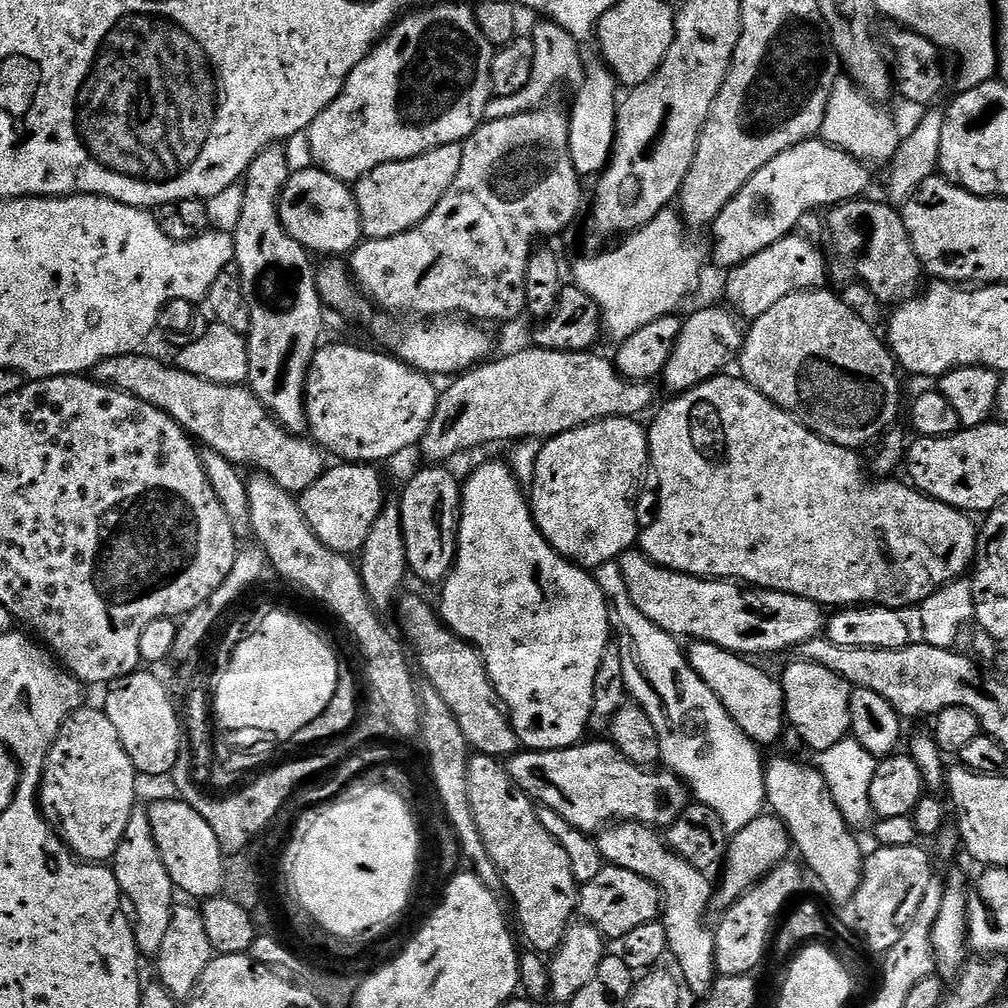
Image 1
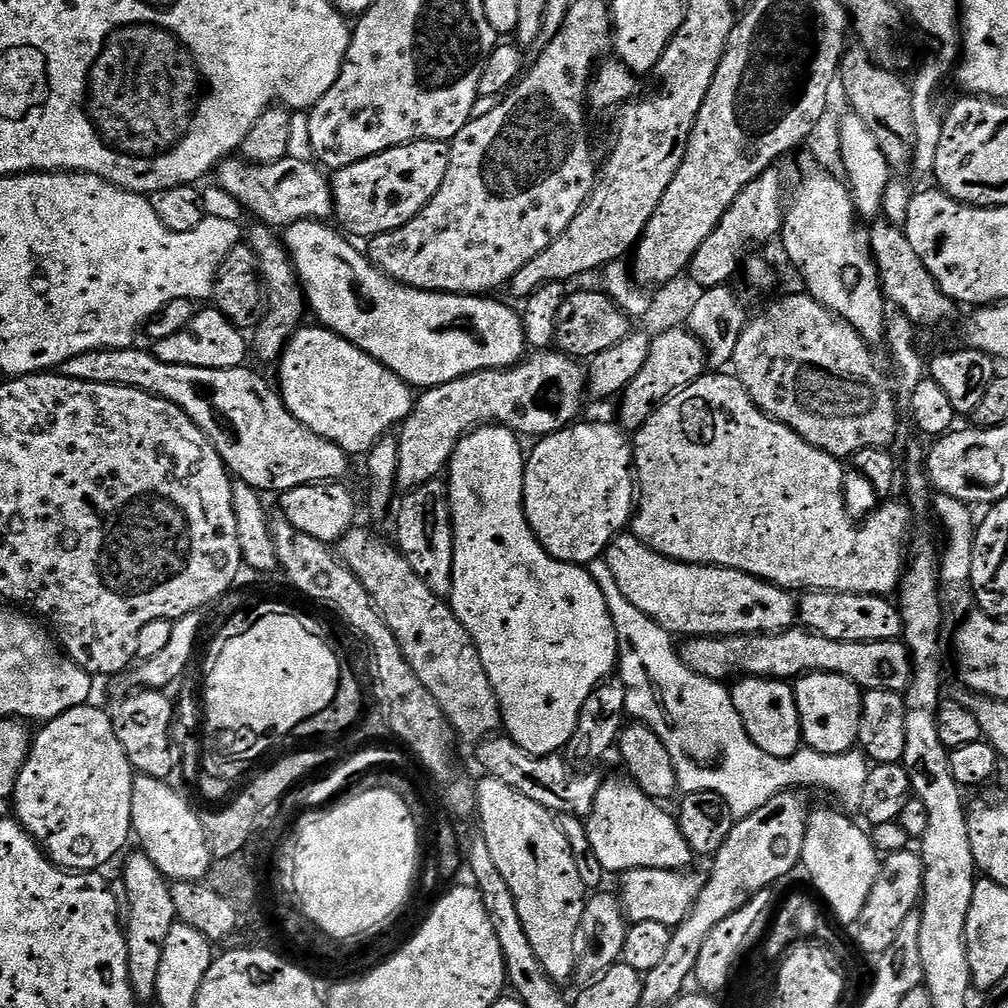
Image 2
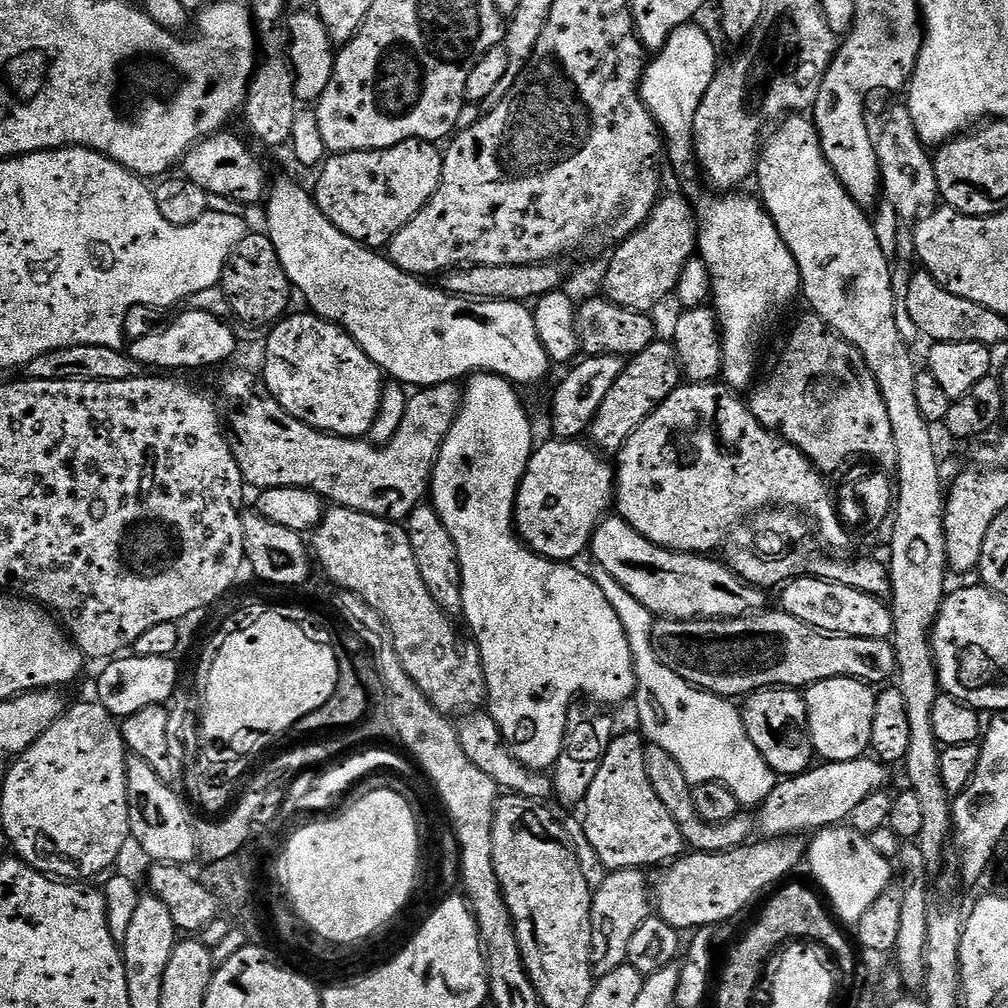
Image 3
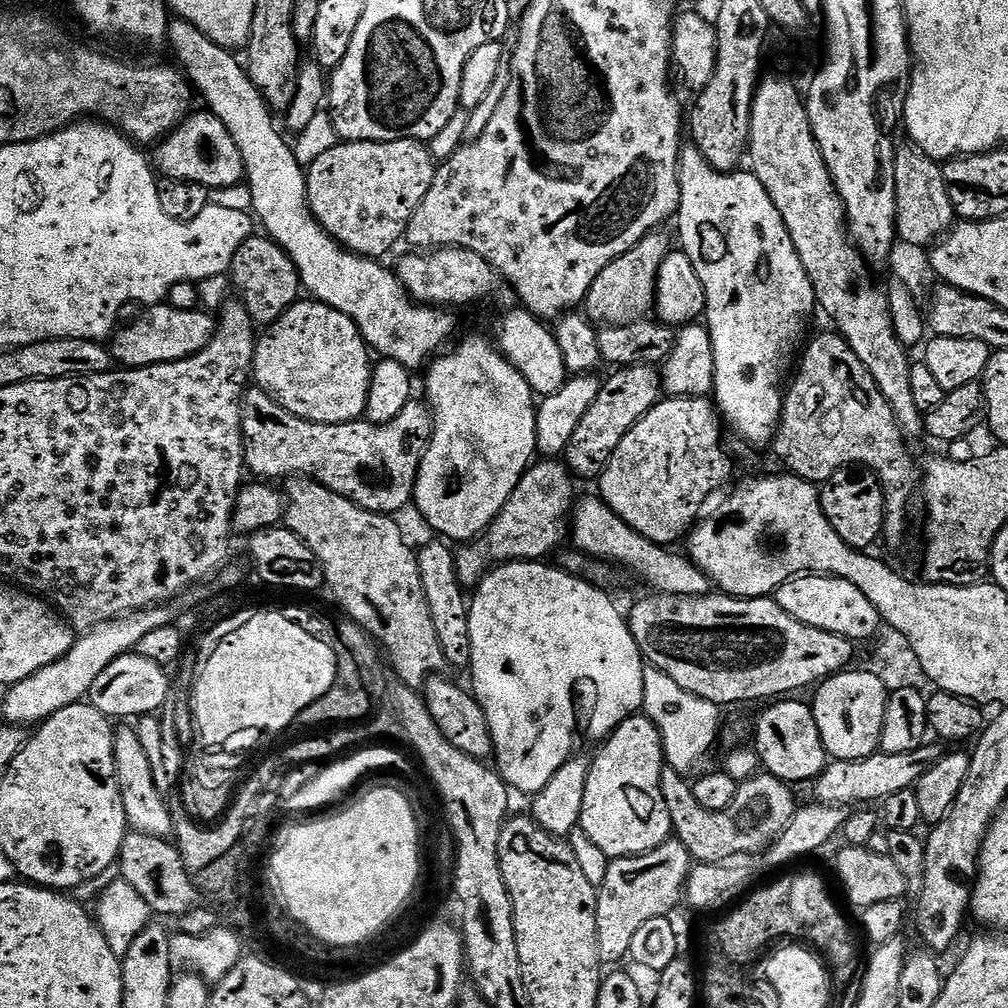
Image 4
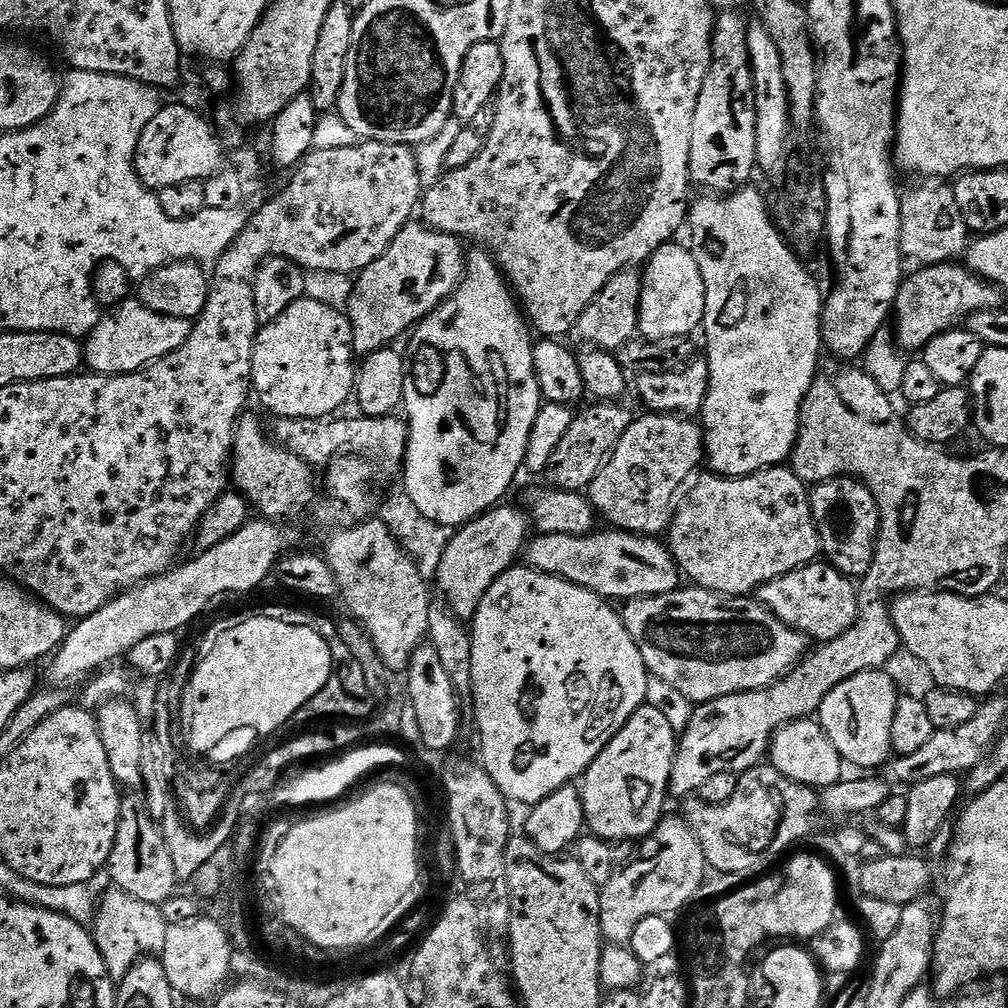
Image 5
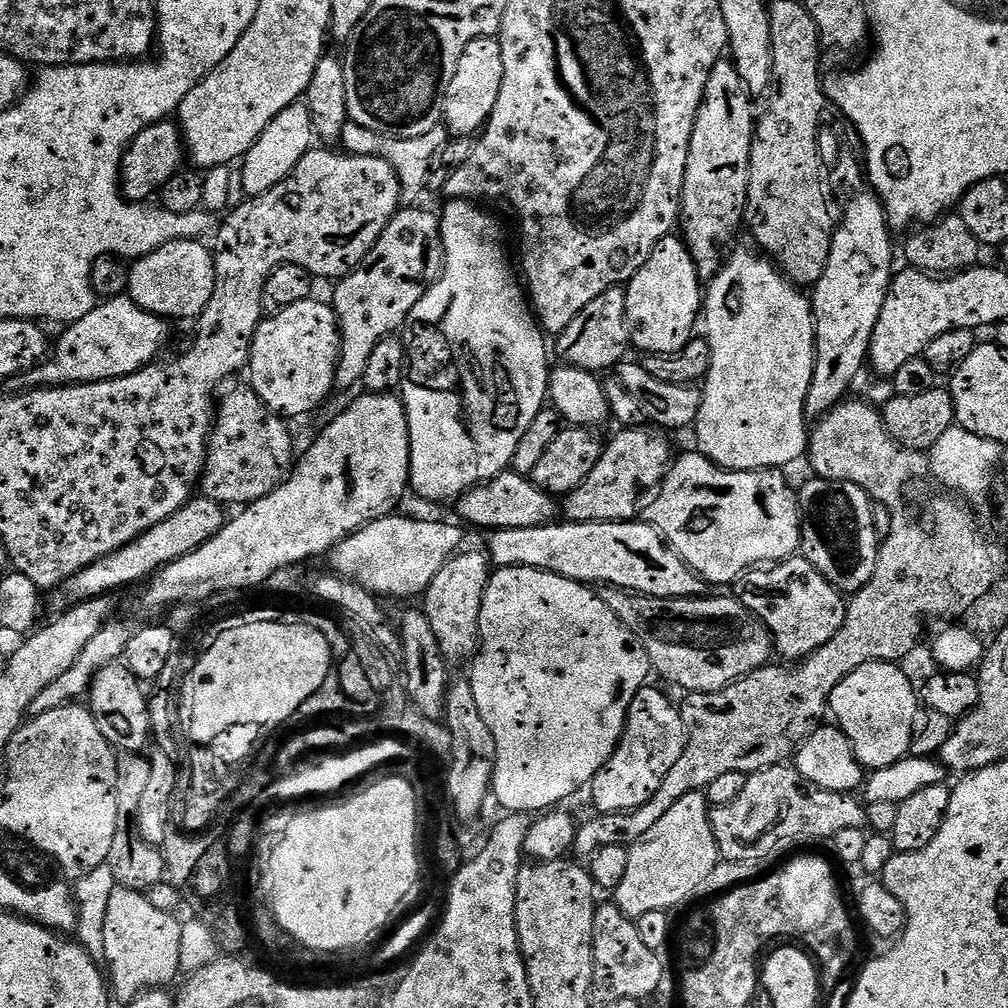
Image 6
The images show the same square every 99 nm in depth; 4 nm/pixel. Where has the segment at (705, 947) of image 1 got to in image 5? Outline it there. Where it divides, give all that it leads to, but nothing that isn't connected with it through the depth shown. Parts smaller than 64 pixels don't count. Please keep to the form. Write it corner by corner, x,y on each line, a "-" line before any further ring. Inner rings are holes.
640,707
614,734
614,738
594,758
579,781
584,823
593,836
609,842
631,842
648,836
665,815
664,799
669,799
668,783
678,751
678,733
662,710

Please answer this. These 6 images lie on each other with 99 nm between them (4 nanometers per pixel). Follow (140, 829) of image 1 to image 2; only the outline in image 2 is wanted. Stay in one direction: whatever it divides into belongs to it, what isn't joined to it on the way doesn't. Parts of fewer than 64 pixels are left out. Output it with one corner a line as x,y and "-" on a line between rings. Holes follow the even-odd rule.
142,850
124,864
124,880
122,886
126,890
126,935
128,938
128,969
132,992
137,1001
155,1001
158,986
158,965
162,963
162,946
166,946
166,934
178,922
174,910
172,884
150,862
150,858

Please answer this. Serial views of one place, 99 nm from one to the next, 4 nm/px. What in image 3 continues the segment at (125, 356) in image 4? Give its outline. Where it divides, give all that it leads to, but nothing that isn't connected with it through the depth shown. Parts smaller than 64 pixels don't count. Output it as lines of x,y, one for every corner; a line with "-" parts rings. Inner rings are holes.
184,310
181,316
176,316
163,326
156,328
146,338
138,338
127,345
126,351
137,364
148,370
176,370
172,368
212,368
223,360
228,360
238,349
232,324
225,323
213,314

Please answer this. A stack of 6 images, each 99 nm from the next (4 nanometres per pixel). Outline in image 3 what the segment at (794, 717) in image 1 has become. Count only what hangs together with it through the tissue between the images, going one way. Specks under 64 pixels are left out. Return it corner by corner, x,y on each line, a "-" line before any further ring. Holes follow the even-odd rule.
830,678
809,684
803,693
808,711
808,733
813,753
821,761
850,762
859,760
872,747
870,730
874,730
874,706
877,689
854,678

